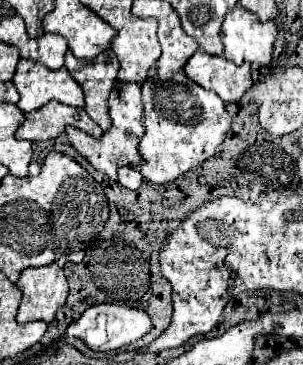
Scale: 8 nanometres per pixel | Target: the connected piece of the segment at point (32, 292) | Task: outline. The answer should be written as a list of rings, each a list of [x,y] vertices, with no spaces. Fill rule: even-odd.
[[[55,262],[41,268],[25,268],[17,280],[17,288],[23,292],[17,312],[17,322],[21,324],[31,320],[51,322],[69,294],[63,268]]]

